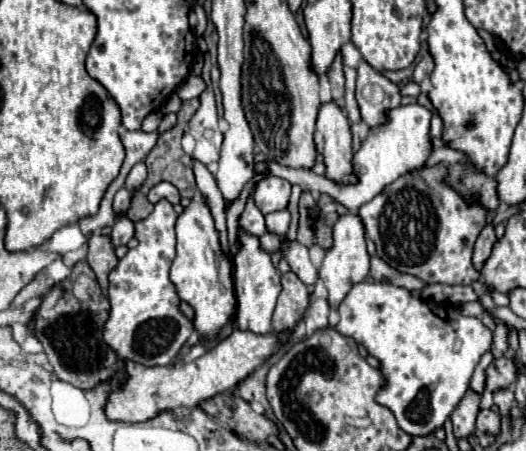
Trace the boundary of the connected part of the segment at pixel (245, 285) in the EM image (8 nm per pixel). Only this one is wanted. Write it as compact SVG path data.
M239 231L239 239L243 249L233 257L233 279L235 279L235 297L237 297L237 313L235 325L243 331L253 331L257 335L271 333L271 315L275 309L275 301L281 293L281 283L277 269L271 263L271 255L261 251L259 237L245 235Z

